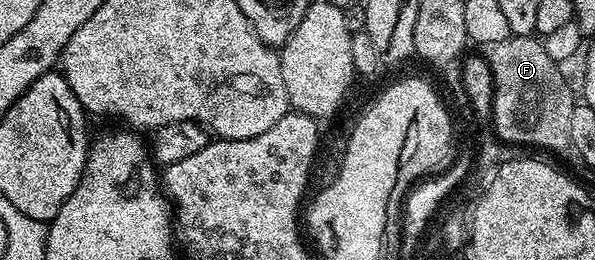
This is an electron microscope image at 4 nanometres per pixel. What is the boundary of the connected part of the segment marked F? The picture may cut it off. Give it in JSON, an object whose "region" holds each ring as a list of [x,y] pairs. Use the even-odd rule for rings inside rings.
{"region":[[[535,34],[530,35],[514,35],[506,37],[506,41],[494,41],[490,45],[482,48],[482,54],[486,65],[490,65],[490,73],[494,73],[494,97],[492,98],[491,105],[491,120],[490,127],[493,127],[494,135],[505,145],[512,145],[512,143],[525,143],[528,147],[545,147],[548,151],[553,151],[556,155],[561,155],[562,158],[568,159],[574,155],[574,148],[570,141],[570,113],[574,113],[576,104],[578,102],[577,96],[572,96],[572,91],[566,84],[560,80],[558,72],[558,65],[550,57],[550,53],[546,53],[543,42]]]}

